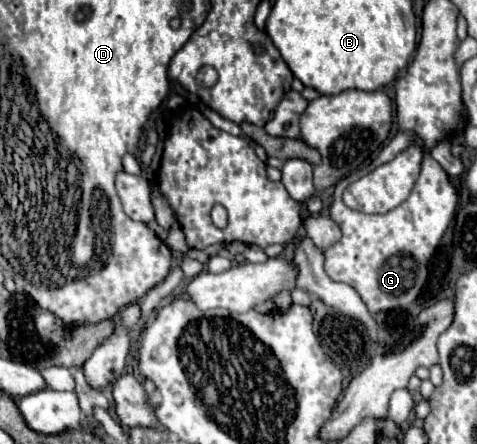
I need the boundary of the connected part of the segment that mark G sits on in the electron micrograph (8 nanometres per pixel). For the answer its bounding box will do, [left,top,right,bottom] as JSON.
[324,154,458,314]

